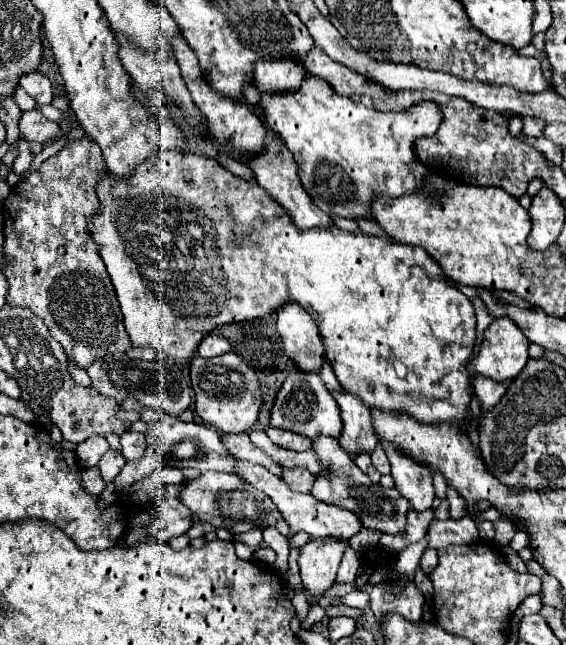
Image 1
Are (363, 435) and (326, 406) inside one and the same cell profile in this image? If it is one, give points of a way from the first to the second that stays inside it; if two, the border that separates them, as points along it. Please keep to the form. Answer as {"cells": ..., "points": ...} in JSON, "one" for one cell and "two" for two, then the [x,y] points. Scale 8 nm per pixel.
{"cells":"two","points":[[318,374],[341,409],[343,427],[338,439]]}

